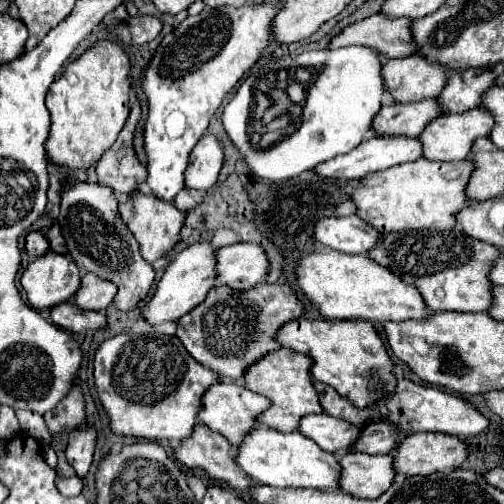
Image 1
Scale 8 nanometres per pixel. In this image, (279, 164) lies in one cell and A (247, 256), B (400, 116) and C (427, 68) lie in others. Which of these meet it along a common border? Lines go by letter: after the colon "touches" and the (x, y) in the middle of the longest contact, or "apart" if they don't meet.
A: apart
B: touches (374, 119)
C: touches (383, 76)

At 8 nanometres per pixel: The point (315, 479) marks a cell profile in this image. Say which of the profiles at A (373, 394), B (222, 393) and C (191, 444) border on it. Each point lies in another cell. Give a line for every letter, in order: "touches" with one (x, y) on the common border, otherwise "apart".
A: apart
B: touches (247, 434)
C: touches (241, 467)

